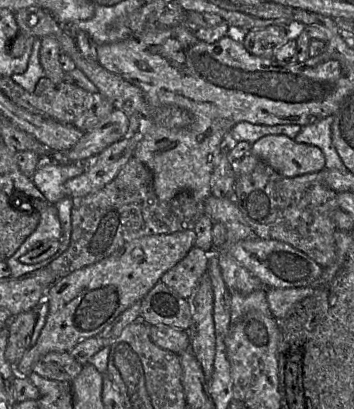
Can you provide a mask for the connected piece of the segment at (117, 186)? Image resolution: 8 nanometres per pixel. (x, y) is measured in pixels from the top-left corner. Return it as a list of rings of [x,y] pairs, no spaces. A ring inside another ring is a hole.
[[[130,158],[116,176],[99,191],[72,199],[69,246],[45,268],[51,270],[56,282],[72,271],[108,257],[133,239],[194,230],[203,214],[204,201],[196,199],[188,191],[181,191],[169,200],[160,200],[154,191],[150,169],[138,159]]]

